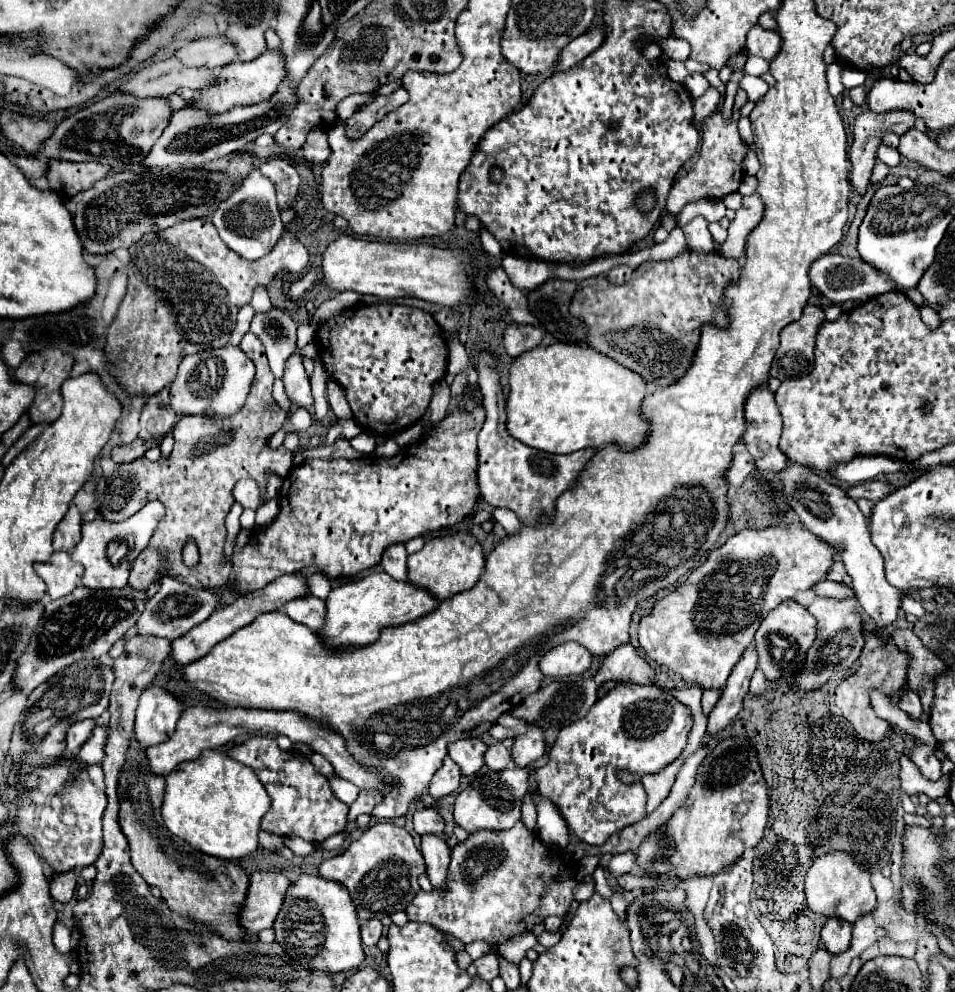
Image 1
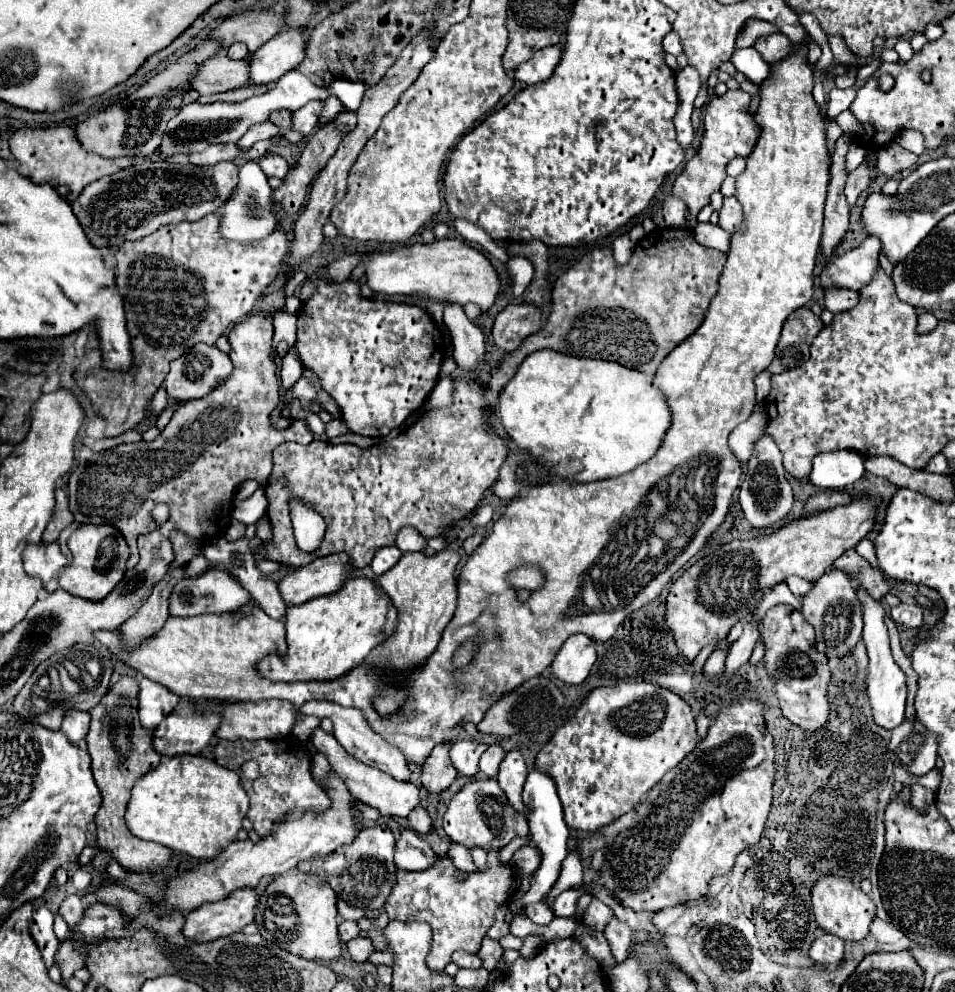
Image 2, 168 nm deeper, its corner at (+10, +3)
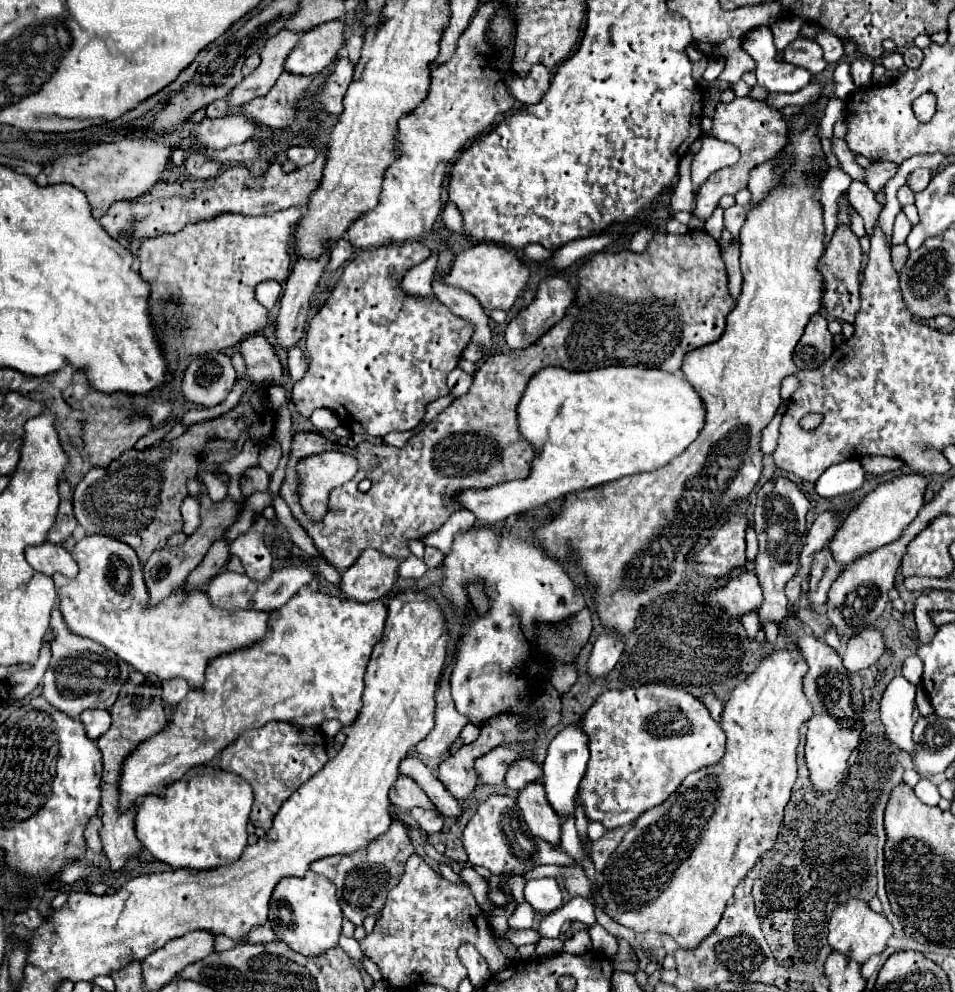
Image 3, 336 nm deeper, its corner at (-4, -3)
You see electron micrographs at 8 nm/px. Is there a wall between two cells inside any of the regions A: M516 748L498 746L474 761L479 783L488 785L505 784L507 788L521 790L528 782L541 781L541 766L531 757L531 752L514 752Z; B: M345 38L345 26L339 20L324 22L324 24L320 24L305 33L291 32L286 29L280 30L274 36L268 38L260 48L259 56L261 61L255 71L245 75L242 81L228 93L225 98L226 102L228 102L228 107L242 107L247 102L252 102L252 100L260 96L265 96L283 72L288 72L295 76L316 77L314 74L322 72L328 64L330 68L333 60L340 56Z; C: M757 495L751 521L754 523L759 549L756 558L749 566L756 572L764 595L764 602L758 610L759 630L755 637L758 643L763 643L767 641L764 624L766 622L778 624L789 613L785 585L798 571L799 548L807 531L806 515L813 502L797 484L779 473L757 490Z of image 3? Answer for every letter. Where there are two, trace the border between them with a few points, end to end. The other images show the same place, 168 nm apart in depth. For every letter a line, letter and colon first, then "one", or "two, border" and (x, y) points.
A: two, border (529, 758), (524, 756), (513, 760), (505, 768), (504, 782)
B: two, border (301, 33), (283, 61), (283, 71)
C: one

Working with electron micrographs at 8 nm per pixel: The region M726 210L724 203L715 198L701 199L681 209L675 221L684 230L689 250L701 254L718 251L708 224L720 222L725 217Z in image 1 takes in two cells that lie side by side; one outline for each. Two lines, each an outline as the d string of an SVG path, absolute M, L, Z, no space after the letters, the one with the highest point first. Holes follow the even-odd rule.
M715 198L701 199L699 202L692 202L681 209L676 217L677 226L685 227L695 216L703 216L709 222L720 222L725 217L727 208L721 200Z
M695 216L688 222L684 230L686 236L687 248L701 254L714 253L716 249L715 241L709 231L709 221L703 216Z

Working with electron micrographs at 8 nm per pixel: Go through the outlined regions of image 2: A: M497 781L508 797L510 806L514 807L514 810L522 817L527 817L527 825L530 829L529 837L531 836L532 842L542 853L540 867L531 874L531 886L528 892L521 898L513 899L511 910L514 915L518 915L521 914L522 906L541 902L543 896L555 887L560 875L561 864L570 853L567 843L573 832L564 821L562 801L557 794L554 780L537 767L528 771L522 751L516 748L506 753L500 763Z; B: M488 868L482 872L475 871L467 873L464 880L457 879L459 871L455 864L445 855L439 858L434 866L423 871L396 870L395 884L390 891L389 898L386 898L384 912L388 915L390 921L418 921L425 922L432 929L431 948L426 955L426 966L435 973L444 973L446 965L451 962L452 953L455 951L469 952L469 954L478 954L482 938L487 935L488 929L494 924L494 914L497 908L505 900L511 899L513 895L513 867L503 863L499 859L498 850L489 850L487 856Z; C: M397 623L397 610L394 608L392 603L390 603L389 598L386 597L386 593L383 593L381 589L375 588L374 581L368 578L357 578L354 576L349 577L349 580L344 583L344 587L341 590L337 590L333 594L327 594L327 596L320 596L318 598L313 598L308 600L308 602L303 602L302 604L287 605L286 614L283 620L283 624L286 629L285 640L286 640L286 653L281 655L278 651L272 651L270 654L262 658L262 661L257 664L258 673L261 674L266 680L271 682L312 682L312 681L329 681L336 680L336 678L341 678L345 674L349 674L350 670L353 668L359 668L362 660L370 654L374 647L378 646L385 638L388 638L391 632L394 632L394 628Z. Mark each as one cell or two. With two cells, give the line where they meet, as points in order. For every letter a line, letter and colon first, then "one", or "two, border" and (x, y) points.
A: two, border (528, 771), (521, 792), (522, 803), (525, 806), (527, 816)
B: one
C: one

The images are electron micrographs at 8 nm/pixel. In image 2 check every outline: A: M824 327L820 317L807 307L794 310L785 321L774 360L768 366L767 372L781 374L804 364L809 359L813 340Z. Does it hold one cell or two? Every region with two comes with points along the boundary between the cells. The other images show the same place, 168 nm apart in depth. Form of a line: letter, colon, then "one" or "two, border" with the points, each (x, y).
A: one

